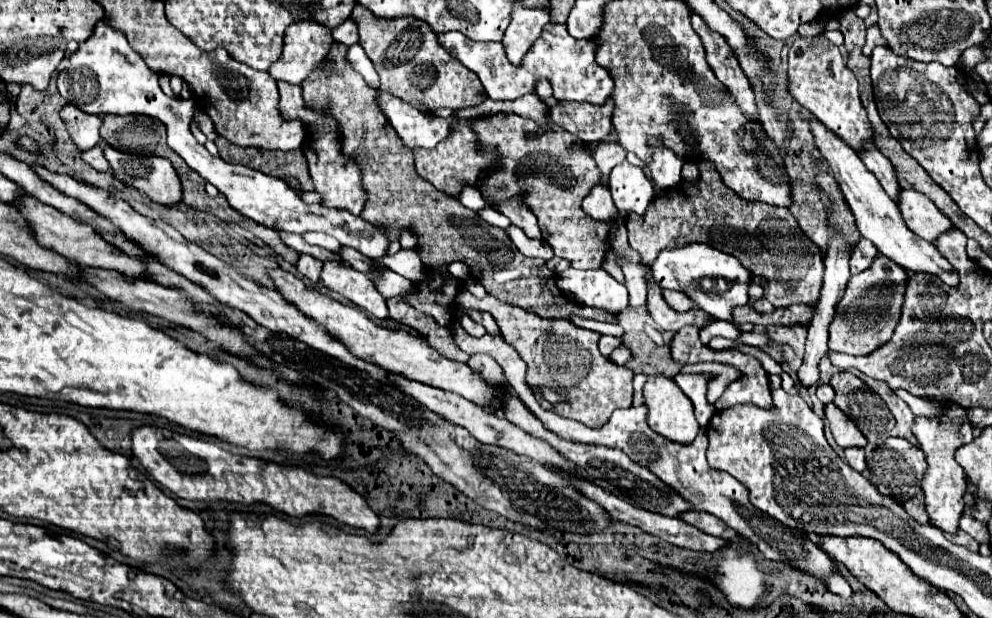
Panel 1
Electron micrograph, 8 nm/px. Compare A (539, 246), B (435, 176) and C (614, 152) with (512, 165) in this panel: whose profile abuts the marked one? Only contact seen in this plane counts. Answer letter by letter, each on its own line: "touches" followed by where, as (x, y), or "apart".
A: touches (549, 245)
B: touches (493, 169)
C: touches (597, 167)

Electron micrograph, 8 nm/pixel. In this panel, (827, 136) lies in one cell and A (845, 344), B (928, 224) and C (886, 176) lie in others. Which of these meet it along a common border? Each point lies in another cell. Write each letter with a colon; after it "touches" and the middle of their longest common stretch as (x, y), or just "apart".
A: touches (894, 261)
B: touches (907, 226)
C: touches (875, 177)

